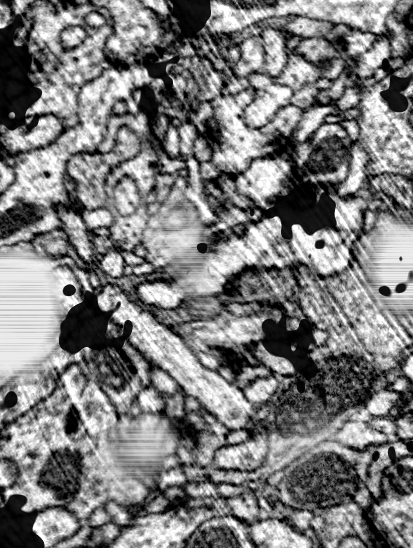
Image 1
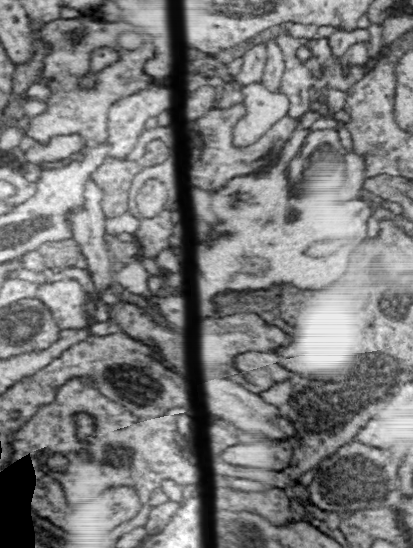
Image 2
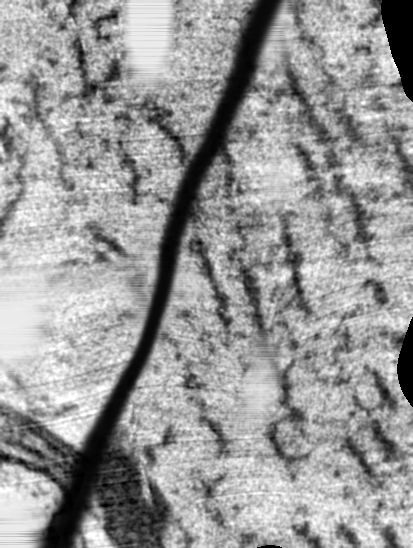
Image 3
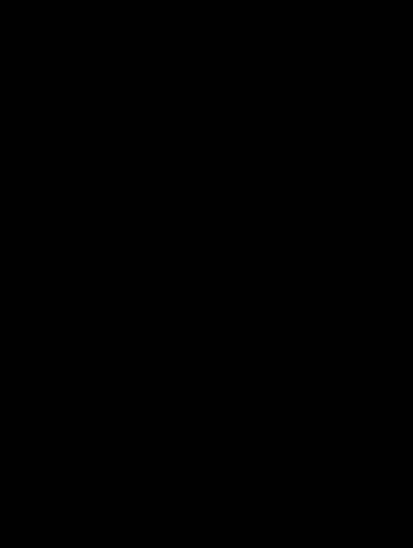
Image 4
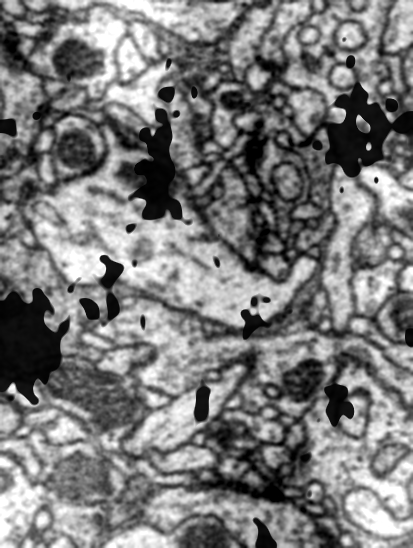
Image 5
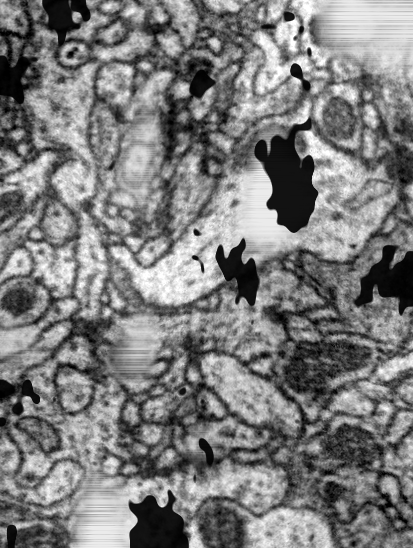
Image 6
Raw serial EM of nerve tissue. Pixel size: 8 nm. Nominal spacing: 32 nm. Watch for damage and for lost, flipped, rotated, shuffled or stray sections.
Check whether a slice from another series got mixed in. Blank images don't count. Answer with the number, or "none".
3

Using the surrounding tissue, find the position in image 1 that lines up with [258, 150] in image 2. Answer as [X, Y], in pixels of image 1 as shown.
[269, 133]

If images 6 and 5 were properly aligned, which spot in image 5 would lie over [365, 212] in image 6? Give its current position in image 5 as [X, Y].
[52, 230]

